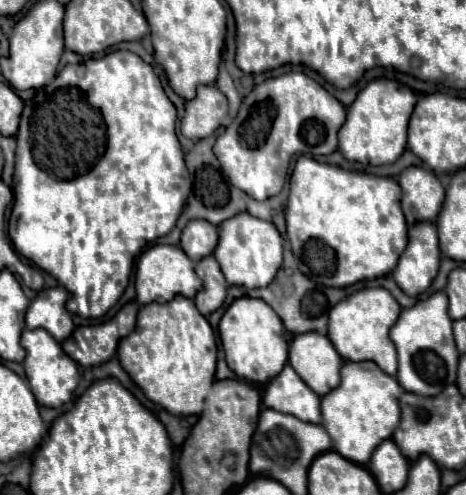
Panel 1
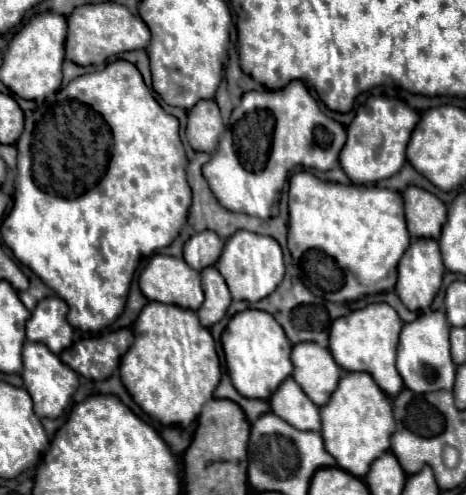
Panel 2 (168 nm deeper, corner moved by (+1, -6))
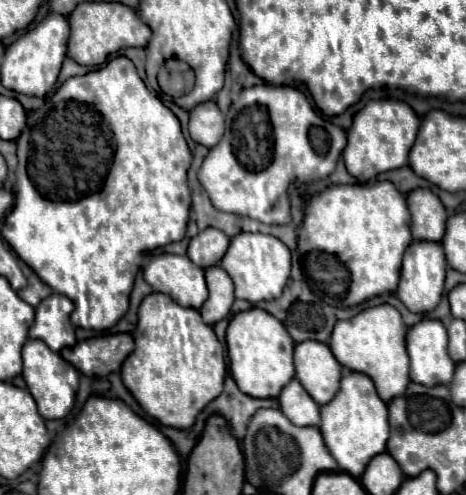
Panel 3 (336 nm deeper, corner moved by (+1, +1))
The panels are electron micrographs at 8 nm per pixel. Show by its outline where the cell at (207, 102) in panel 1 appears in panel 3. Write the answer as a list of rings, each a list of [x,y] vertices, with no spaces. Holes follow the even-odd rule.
[[[205,101],[203,105],[197,105],[191,109],[189,119],[189,135],[195,143],[205,147],[215,147],[225,131],[225,119],[215,101]]]

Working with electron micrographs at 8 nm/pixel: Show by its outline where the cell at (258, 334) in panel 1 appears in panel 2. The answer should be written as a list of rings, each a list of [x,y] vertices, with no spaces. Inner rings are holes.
[[[243,310],[237,312],[227,328],[221,334],[221,344],[225,352],[227,372],[231,376],[231,382],[235,388],[247,396],[247,398],[261,398],[269,400],[275,388],[291,376],[291,348],[293,344],[287,340],[283,328],[277,324],[277,320],[263,310]]]

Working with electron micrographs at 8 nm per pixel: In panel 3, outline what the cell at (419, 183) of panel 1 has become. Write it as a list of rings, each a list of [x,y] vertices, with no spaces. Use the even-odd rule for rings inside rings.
[[[415,189],[407,195],[411,211],[411,233],[417,241],[441,241],[447,211],[431,189]]]

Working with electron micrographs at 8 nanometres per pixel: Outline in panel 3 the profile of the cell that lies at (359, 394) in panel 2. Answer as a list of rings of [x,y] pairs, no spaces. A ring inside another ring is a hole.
[[[345,373],[341,379],[339,393],[321,407],[321,433],[329,453],[339,463],[341,471],[351,473],[351,477],[359,479],[367,461],[379,455],[387,447],[389,437],[389,421],[387,421],[387,403],[383,403],[375,391],[373,381],[363,373]]]

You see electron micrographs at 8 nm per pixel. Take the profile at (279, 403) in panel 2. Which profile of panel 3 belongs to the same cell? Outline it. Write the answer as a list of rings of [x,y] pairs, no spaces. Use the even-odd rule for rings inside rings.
[[[291,379],[291,383],[283,389],[279,395],[281,411],[285,417],[299,427],[309,427],[309,425],[319,425],[319,405],[311,401],[309,393],[299,385],[297,379]]]

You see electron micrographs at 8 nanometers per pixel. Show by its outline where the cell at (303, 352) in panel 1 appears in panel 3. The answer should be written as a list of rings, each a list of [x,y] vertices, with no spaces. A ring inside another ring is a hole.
[[[303,341],[295,345],[295,379],[311,393],[315,403],[325,405],[339,389],[341,365],[325,343]]]

